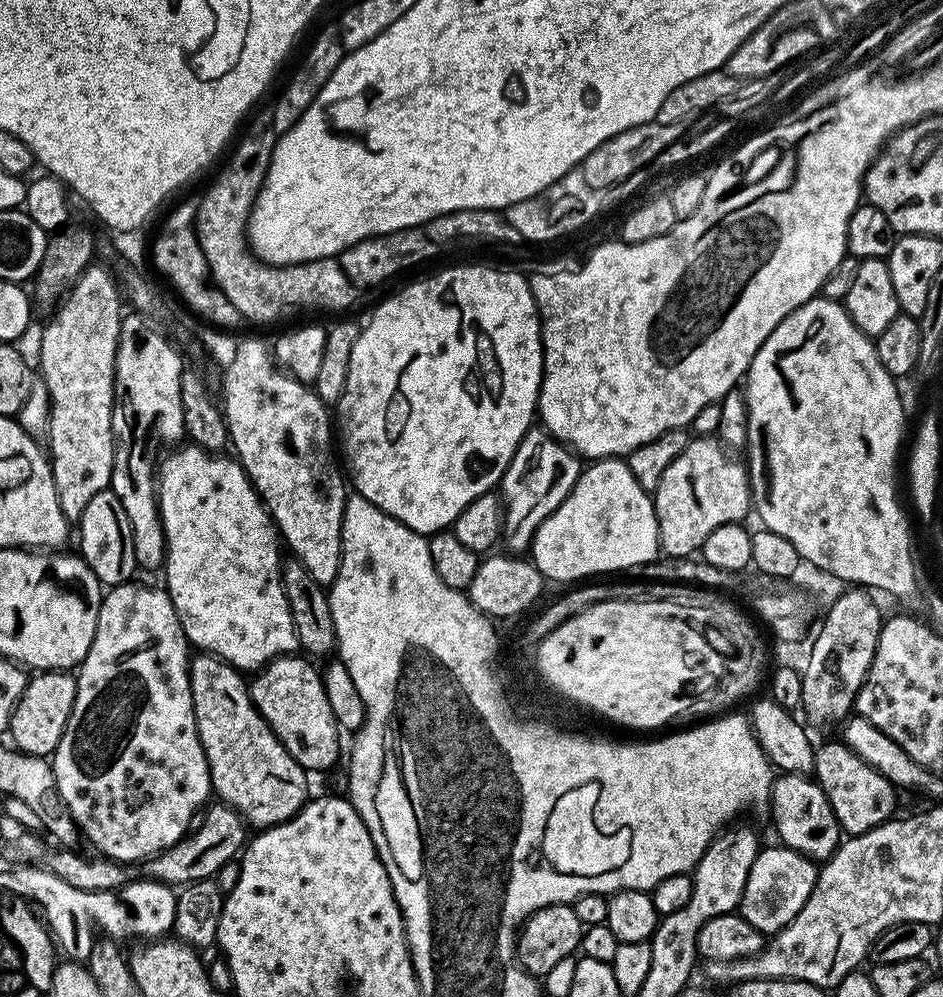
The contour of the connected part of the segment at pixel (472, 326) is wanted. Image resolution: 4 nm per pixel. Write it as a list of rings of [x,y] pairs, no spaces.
[[[460,264],[457,268],[444,268],[425,280],[408,284],[397,296],[384,300],[372,312],[372,317],[361,327],[358,342],[350,353],[350,374],[346,374],[346,386],[342,398],[334,405],[334,416],[338,421],[338,440],[344,443],[344,456],[352,471],[350,484],[361,496],[378,510],[393,516],[399,524],[419,532],[427,538],[443,532],[482,494],[493,491],[504,477],[522,438],[533,427],[540,399],[540,379],[544,373],[544,347],[540,337],[540,315],[532,297],[532,286],[527,275],[503,272],[500,268],[487,268],[484,264]]]

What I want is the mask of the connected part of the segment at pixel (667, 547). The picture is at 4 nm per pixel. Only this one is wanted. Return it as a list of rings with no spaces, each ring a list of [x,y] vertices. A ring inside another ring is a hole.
[[[712,436],[689,439],[686,450],[670,462],[662,482],[654,493],[656,521],[660,535],[660,551],[668,556],[688,556],[699,553],[700,547],[718,526],[741,523],[753,507],[752,488],[748,485],[748,470],[735,460],[733,453]]]

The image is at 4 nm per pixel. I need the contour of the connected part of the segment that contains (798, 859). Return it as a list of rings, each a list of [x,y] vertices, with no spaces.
[[[775,846],[765,847],[754,858],[754,866],[750,866],[750,878],[746,878],[746,890],[738,905],[739,915],[744,917],[754,930],[765,934],[780,932],[796,917],[798,910],[806,906],[806,898],[816,885],[817,865],[796,852],[793,848]]]

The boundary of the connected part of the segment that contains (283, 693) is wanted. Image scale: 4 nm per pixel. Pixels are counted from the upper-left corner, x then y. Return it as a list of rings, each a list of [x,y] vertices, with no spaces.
[[[285,654],[269,660],[259,669],[256,681],[251,681],[250,691],[254,706],[286,746],[286,750],[309,773],[327,773],[335,769],[340,760],[342,731],[336,724],[333,710],[326,696],[321,673],[303,655]]]

